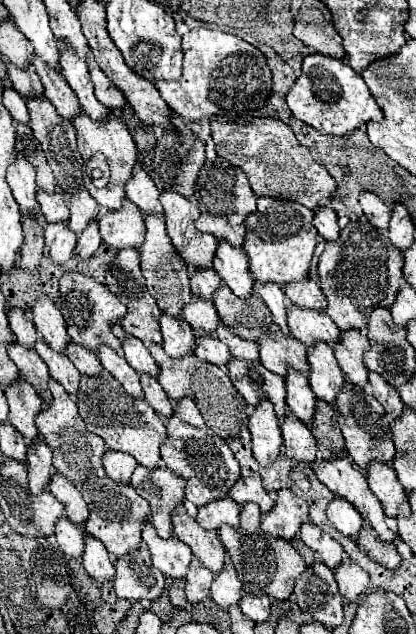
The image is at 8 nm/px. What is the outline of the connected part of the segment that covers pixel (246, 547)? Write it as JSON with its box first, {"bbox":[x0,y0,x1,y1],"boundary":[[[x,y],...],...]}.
{"bbox":[218,504,306,600],"boundary":[[[244,504],[240,510],[238,530],[224,526],[222,530],[218,530],[218,534],[220,534],[222,544],[230,552],[232,564],[234,564],[238,578],[242,580],[242,586],[248,594],[254,594],[254,596],[268,594],[270,598],[286,600],[292,594],[294,580],[306,570],[306,564],[288,540],[276,538],[276,536],[266,536],[262,532],[260,516],[262,516],[262,512],[260,512],[258,504]]]}

